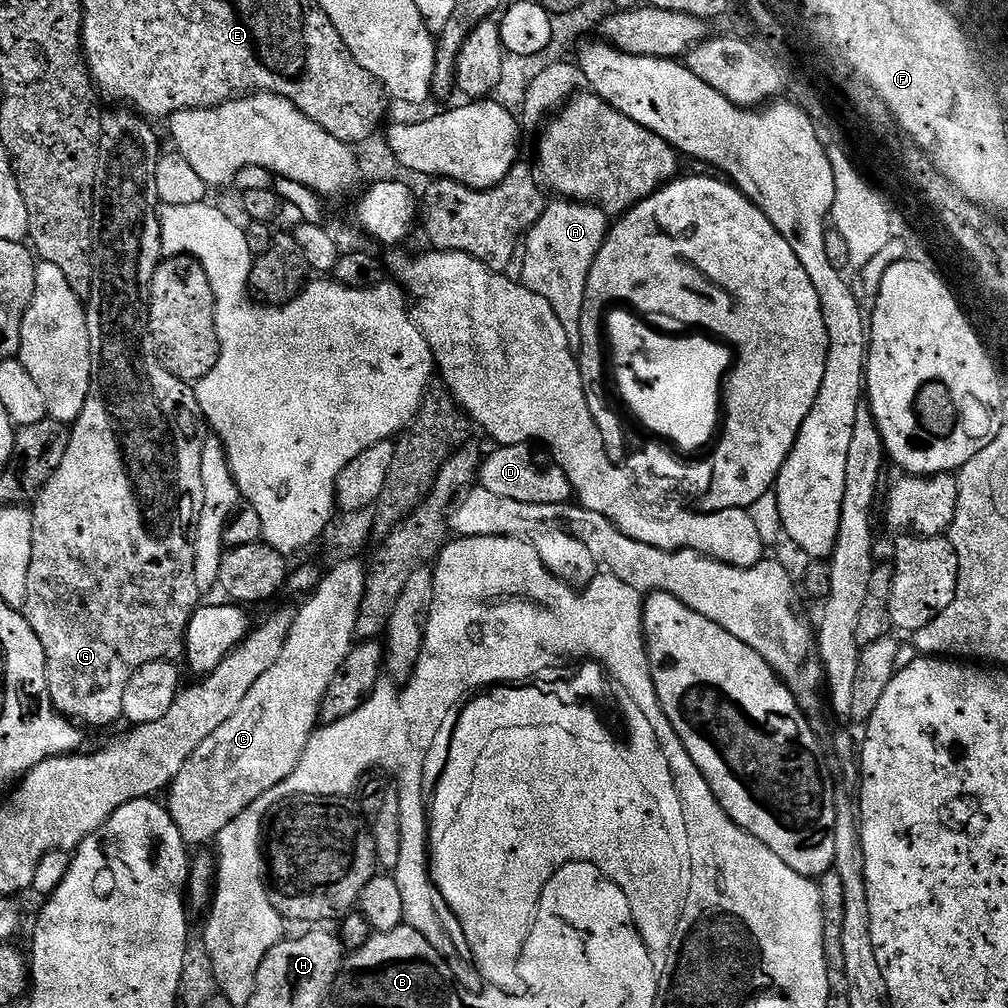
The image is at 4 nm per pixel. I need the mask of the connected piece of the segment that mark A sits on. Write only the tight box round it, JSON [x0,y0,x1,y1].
[522,198,610,350]

